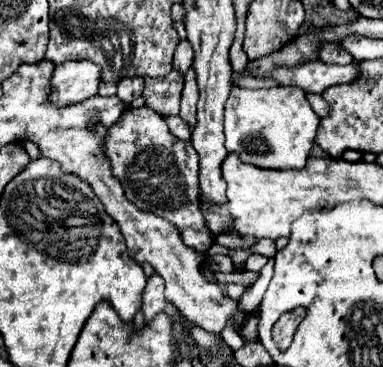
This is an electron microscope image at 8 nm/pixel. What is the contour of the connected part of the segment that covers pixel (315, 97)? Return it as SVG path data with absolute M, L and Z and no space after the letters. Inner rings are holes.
M306 94L306 100L310 102L312 110L318 114L318 116L328 116L328 104L324 102L324 98L320 94Z

